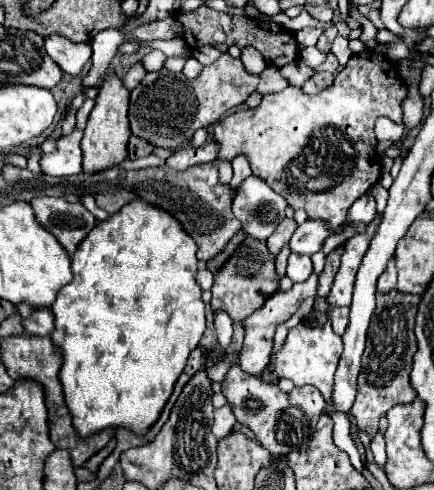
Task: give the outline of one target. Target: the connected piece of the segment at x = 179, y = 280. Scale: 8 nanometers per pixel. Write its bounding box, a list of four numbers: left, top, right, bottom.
[53,198,205,436]

